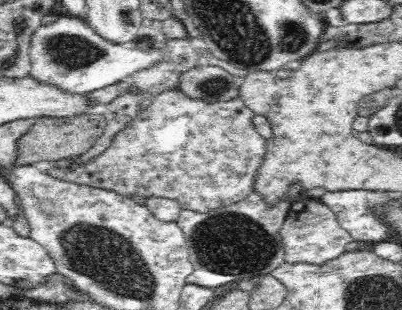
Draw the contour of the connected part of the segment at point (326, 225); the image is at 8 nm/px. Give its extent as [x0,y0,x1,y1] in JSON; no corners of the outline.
[279,197,353,265]

